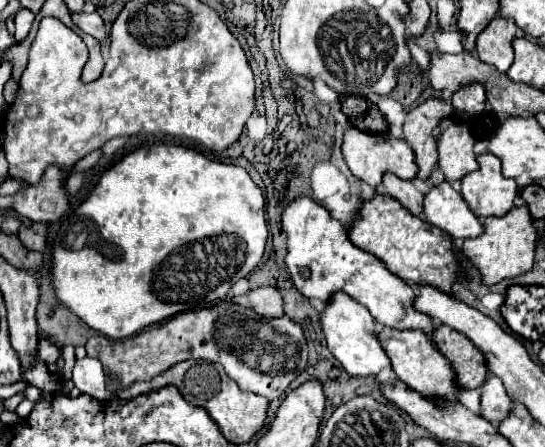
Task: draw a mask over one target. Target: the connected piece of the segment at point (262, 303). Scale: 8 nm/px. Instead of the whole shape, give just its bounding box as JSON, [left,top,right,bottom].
[233,286,285,318]

